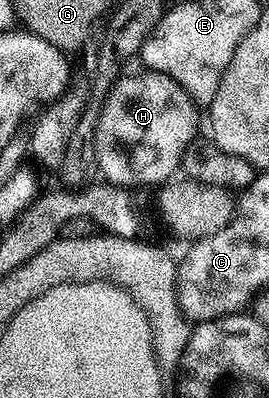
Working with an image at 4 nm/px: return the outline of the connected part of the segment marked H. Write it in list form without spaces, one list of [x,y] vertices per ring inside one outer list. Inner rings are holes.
[[[149,70],[135,76],[122,76],[114,83],[108,98],[101,106],[96,126],[96,162],[101,179],[105,183],[131,190],[137,190],[141,184],[161,186],[181,169],[184,154],[197,137],[194,135],[198,132],[200,108],[171,76]]]

